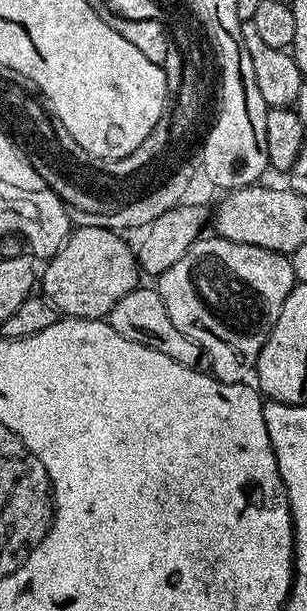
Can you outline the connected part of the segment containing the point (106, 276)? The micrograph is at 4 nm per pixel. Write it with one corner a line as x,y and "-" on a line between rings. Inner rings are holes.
85,225
73,228
64,241
62,248
53,257
47,258
42,276
38,285
43,296
56,308
57,314
64,317
85,317
91,321
107,318
108,312
130,291
134,291
141,284
142,274
138,264
137,254
123,241
121,234
114,229
102,227
86,227

